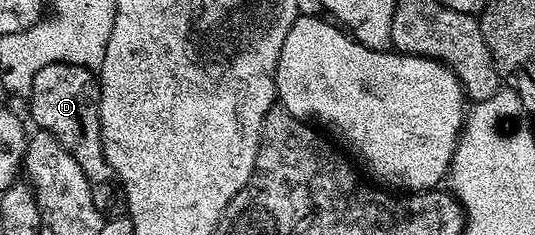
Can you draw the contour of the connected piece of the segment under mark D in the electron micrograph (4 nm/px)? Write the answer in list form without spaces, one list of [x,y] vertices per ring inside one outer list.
[[[59,62],[46,64],[38,76],[34,76],[32,93],[32,118],[39,129],[50,132],[78,160],[82,172],[86,172],[92,186],[94,204],[100,209],[105,219],[119,218],[128,209],[124,199],[124,187],[116,179],[106,156],[102,152],[102,132],[100,131],[100,87],[93,71],[85,66],[75,66]]]

